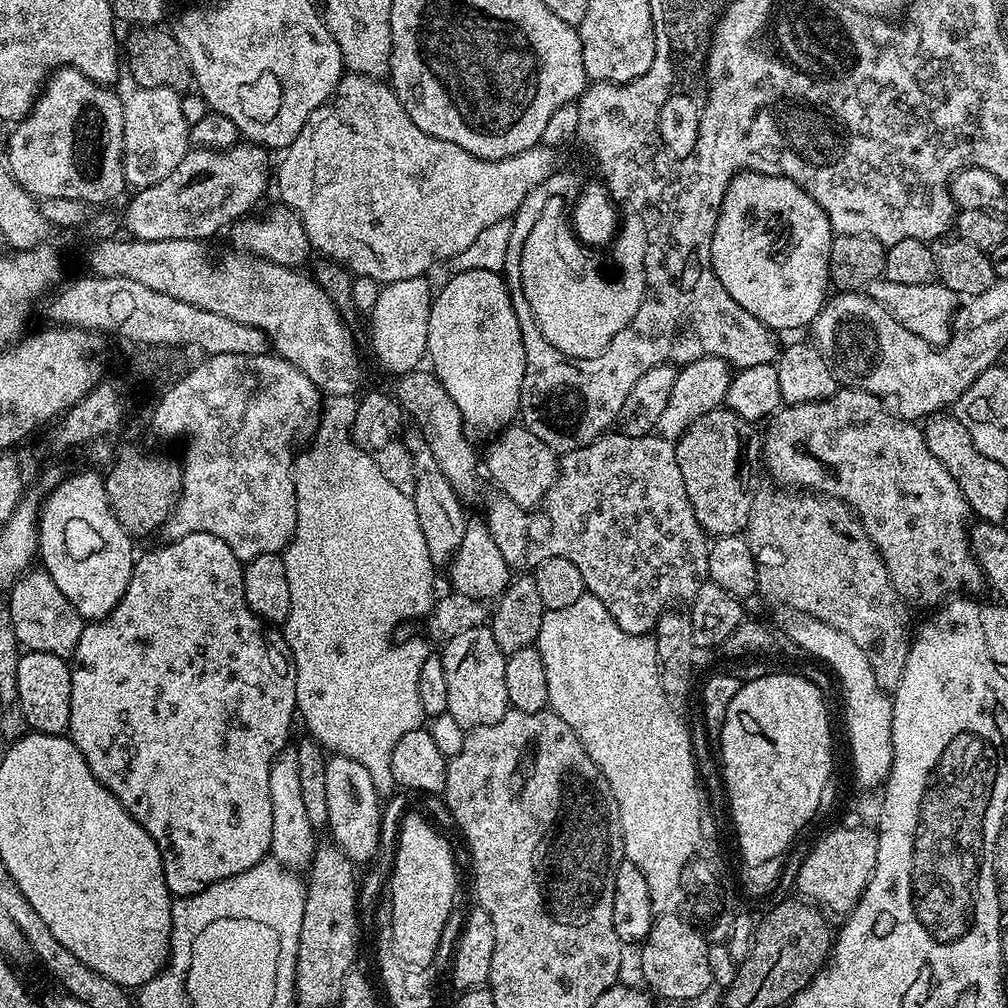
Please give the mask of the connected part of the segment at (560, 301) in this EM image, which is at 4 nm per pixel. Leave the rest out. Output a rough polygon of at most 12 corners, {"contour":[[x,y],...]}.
{"contour":[[548,200],[522,288],[552,344],[588,356],[638,314],[646,230],[605,256]]}

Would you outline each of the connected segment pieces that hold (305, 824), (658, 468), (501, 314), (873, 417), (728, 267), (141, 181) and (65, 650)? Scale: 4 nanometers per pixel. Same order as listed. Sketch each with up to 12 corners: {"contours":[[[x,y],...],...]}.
{"contours":[[[295,747],[270,768],[271,859],[312,863],[310,826]],[[609,431],[539,508],[492,490],[509,569],[578,566],[631,636],[708,580],[676,446]],[[501,273],[449,275],[427,359],[473,433],[517,419],[526,354]],[[841,387],[764,432],[777,485],[864,524],[894,590],[986,588],[970,509],[913,421]],[[743,171],[712,227],[730,298],[811,325],[834,226],[793,180]],[[175,88],[123,97],[125,183],[149,188],[190,151]],[[36,566],[6,597],[21,649],[71,657],[85,621]]]}

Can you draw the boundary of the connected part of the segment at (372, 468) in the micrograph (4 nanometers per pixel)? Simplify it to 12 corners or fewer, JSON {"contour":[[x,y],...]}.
{"contour":[[323,405],[284,549],[296,711],[398,785],[434,565],[410,496]]}

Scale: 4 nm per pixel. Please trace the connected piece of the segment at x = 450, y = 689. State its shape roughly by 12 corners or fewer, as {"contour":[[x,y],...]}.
{"contour":[[491,627],[443,645],[448,713],[465,730],[510,711]]}

